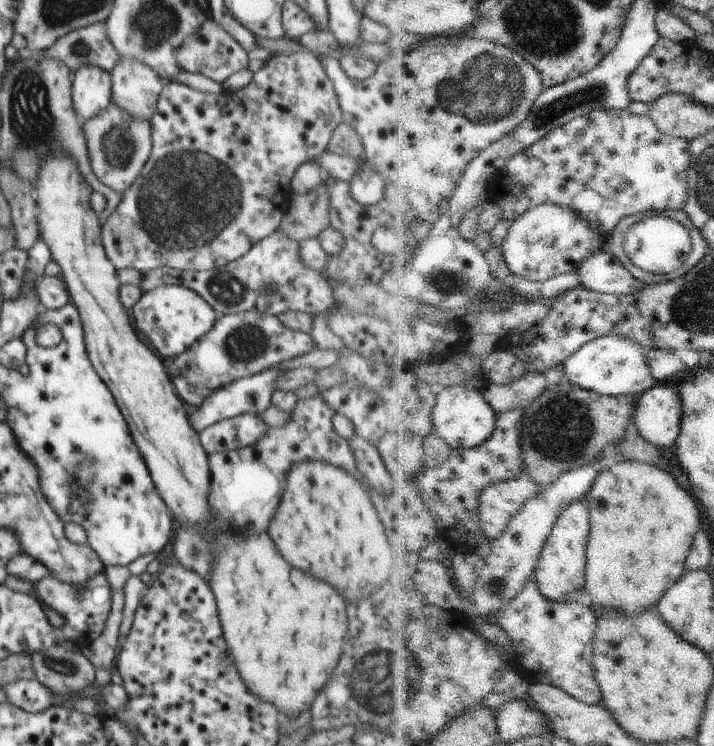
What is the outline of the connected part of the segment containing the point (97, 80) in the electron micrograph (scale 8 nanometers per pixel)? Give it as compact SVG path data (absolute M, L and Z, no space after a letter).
M82 65L72 76L71 95L73 106L86 121L104 110L111 102L111 73L103 68Z

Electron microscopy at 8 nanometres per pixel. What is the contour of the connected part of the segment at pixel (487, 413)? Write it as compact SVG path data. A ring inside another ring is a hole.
M457 384L443 389L437 395L437 403L434 409L434 420L438 437L446 441L455 450L473 449L488 442L497 430L497 422L500 420L499 412L485 397L485 392L466 384Z

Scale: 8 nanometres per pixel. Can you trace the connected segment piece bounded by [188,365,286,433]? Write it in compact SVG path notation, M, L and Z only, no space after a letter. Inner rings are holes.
M274 365L268 370L238 379L215 390L209 397L205 398L205 401L197 408L196 412L188 416L193 429L199 433L207 426L227 418L234 418L243 414L260 415L271 405L273 392L276 391L275 385L285 372L278 365Z

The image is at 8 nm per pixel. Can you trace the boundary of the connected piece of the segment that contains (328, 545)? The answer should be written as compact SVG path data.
M322 461L294 463L287 474L283 496L282 506L278 506L268 534L286 562L318 580L328 582L342 594L344 600L350 602L368 598L390 581L392 562L398 562L398 558L392 558L390 541L366 486L362 486L350 473Z

